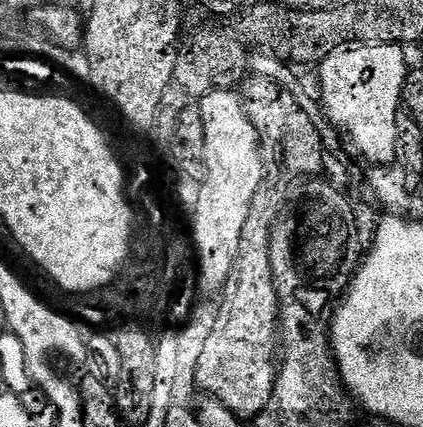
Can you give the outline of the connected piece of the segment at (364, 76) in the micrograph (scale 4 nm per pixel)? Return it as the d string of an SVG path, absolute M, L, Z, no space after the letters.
M359 44L341 48L328 58L324 58L320 67L322 110L326 119L334 128L350 135L350 144L367 160L370 166L389 166L396 158L396 116L403 107L402 91L406 85L407 49L401 44Z

